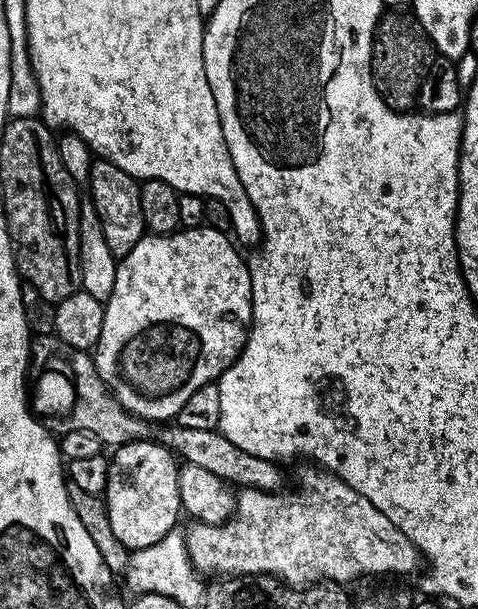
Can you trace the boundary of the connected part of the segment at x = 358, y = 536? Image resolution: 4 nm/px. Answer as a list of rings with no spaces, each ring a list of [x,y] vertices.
[[[311,465],[304,467],[307,468],[299,475],[299,483],[303,486],[299,491],[299,495],[283,495],[284,493],[258,491],[248,487],[238,492],[234,517],[225,520],[223,523],[192,522],[190,524],[192,527],[186,528],[185,538],[187,540],[187,552],[195,570],[207,577],[272,575],[275,579],[281,579],[292,587],[306,587],[312,583],[322,583],[324,581],[351,585],[354,579],[359,579],[362,575],[411,575],[418,569],[419,563],[421,567],[421,556],[417,545],[413,545],[413,541],[409,541],[409,537],[405,537],[405,533],[401,533],[401,529],[397,529],[397,525],[393,525],[393,521],[389,521],[389,517],[385,517],[385,513],[381,513],[381,509],[377,509],[377,505],[373,505],[373,501],[369,501],[369,497],[361,497],[361,493],[357,493],[357,489],[345,485],[345,481],[341,481],[332,471],[316,470]]]

